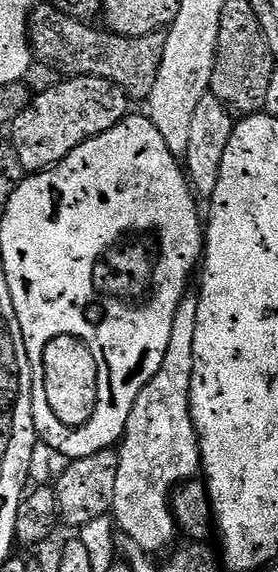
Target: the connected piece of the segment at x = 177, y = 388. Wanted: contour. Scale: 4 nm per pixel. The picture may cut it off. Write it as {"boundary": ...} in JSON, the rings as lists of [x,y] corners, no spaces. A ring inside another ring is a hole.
{"boundary":[[[195,293],[184,295],[177,309],[177,317],[173,319],[173,334],[169,337],[169,349],[165,349],[165,361],[161,361],[161,369],[153,373],[153,381],[137,393],[137,401],[133,401],[133,409],[129,413],[129,421],[123,430],[123,438],[117,447],[119,464],[117,486],[113,488],[114,526],[131,538],[134,546],[142,551],[156,553],[163,551],[174,539],[177,539],[175,518],[171,515],[171,496],[176,487],[194,479],[200,474],[199,434],[195,432],[195,422],[191,416],[191,382],[193,381],[193,337],[197,333],[197,309],[199,296]]]}

